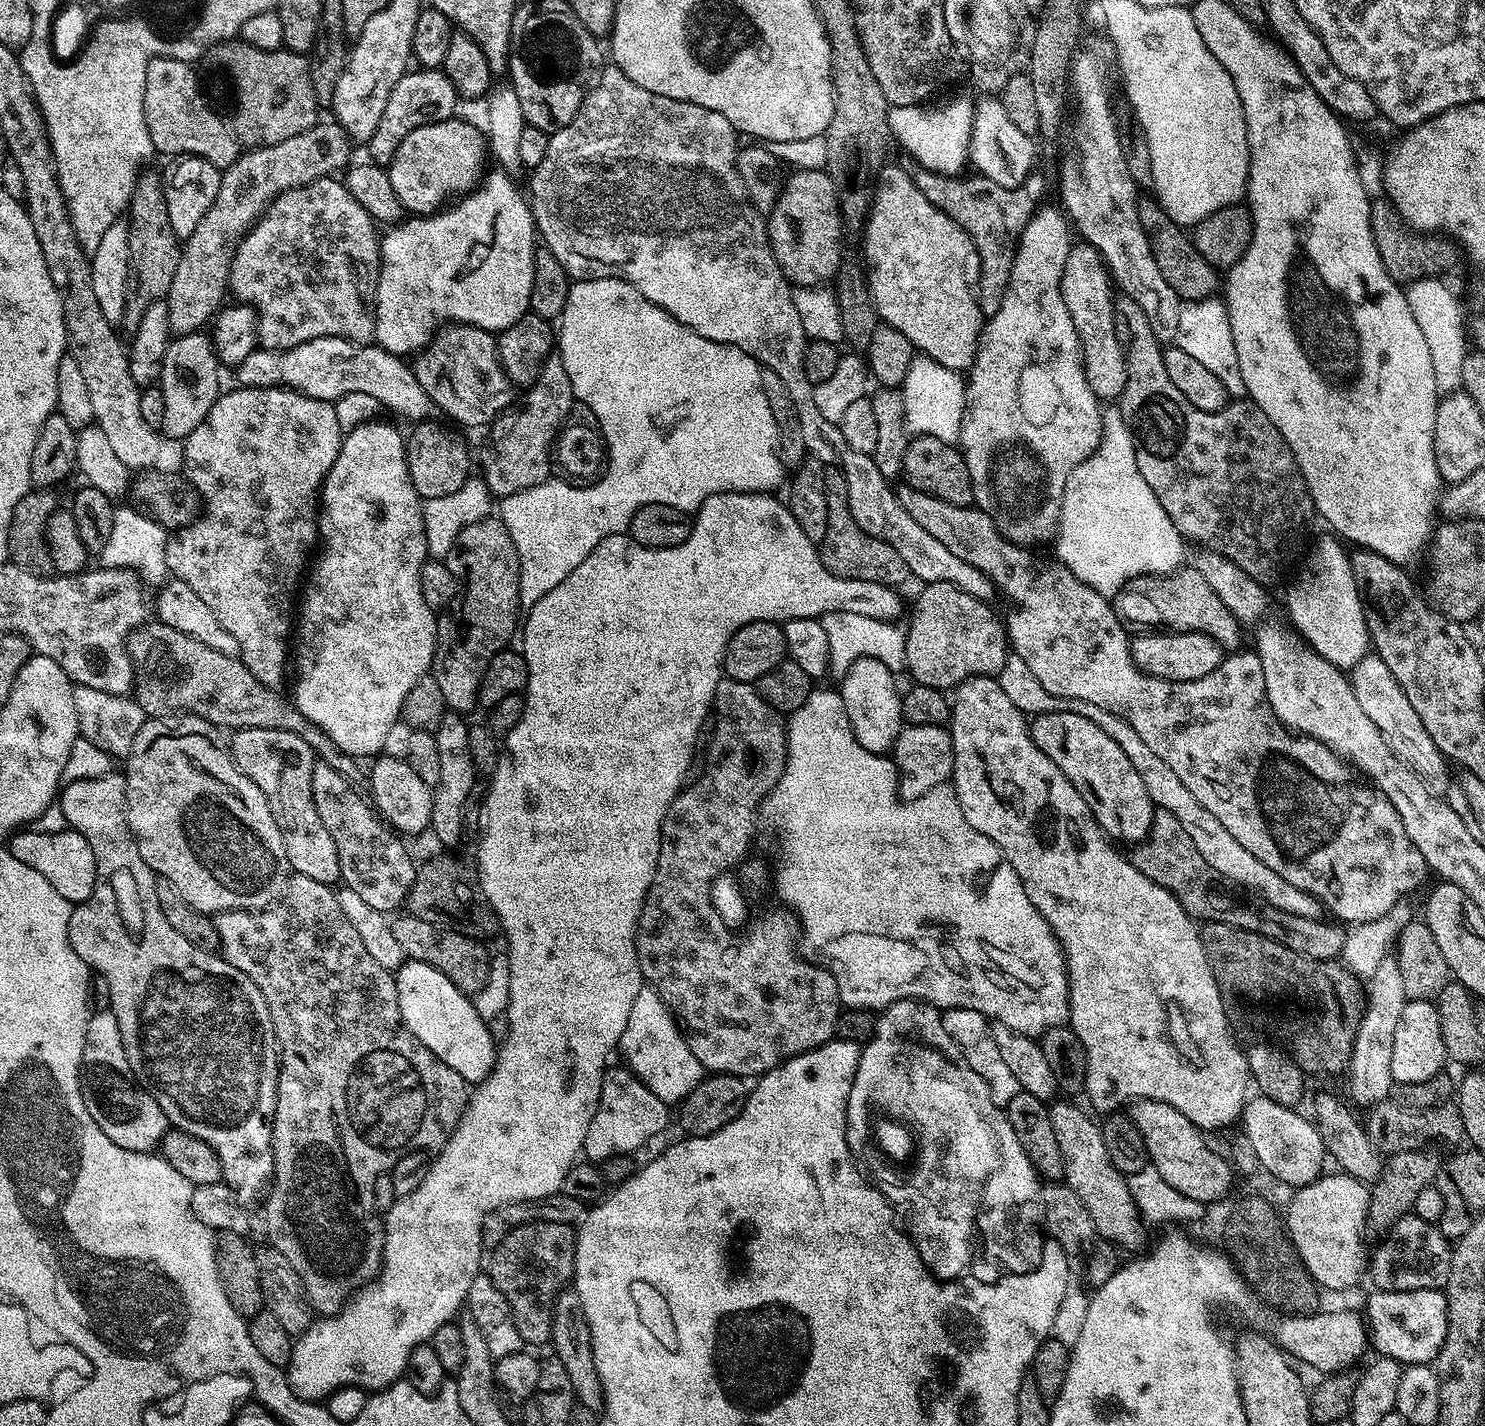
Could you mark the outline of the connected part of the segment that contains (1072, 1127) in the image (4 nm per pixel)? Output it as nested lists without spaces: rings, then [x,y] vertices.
[[[1053,1103],[1048,1113],[1050,1122],[1054,1122],[1058,1150],[1062,1150],[1064,1155],[1064,1180],[1068,1188],[1074,1190],[1074,1194],[1082,1198],[1082,1206],[1090,1210],[1097,1236],[1117,1249],[1129,1248],[1132,1254],[1139,1253],[1139,1248],[1148,1240],[1149,1229],[1128,1189],[1128,1177],[1116,1169],[1110,1150],[1106,1150],[1106,1142],[1100,1133],[1101,1125],[1097,1121],[1095,1124],[1078,1105],[1060,1103]]]

